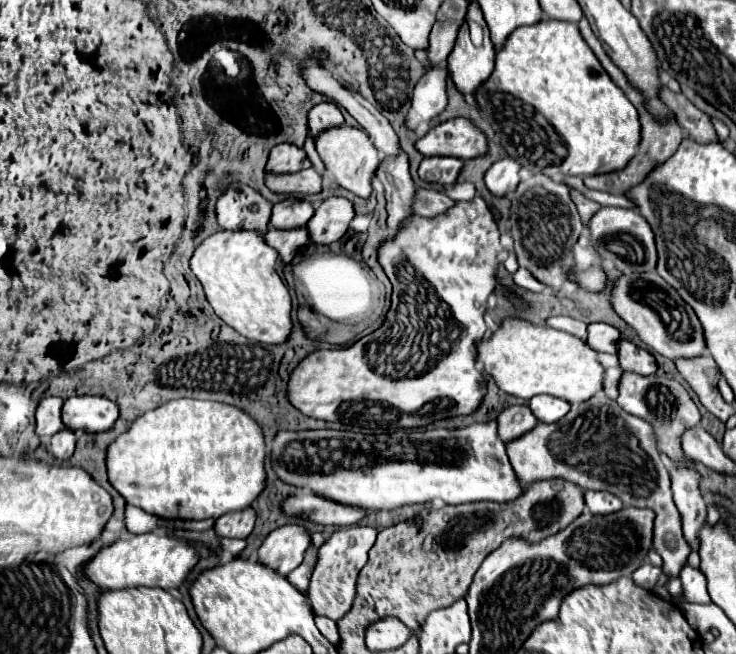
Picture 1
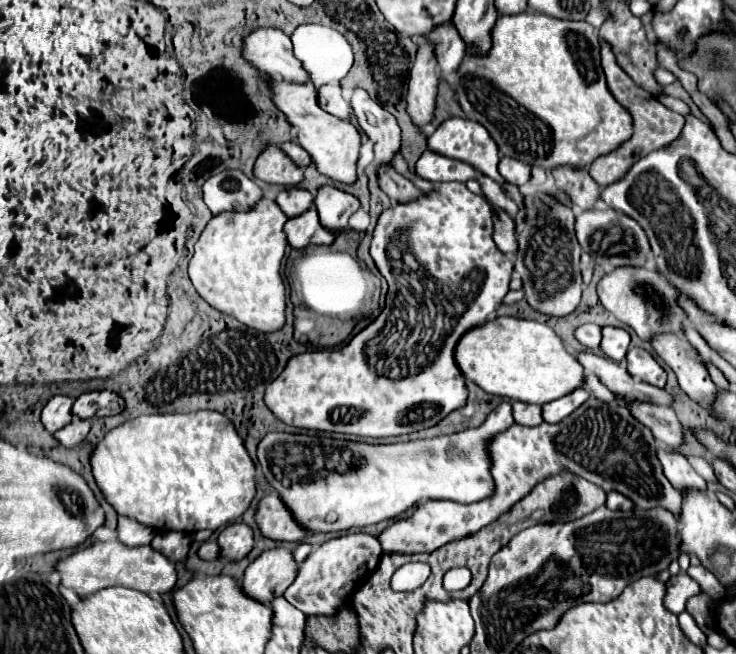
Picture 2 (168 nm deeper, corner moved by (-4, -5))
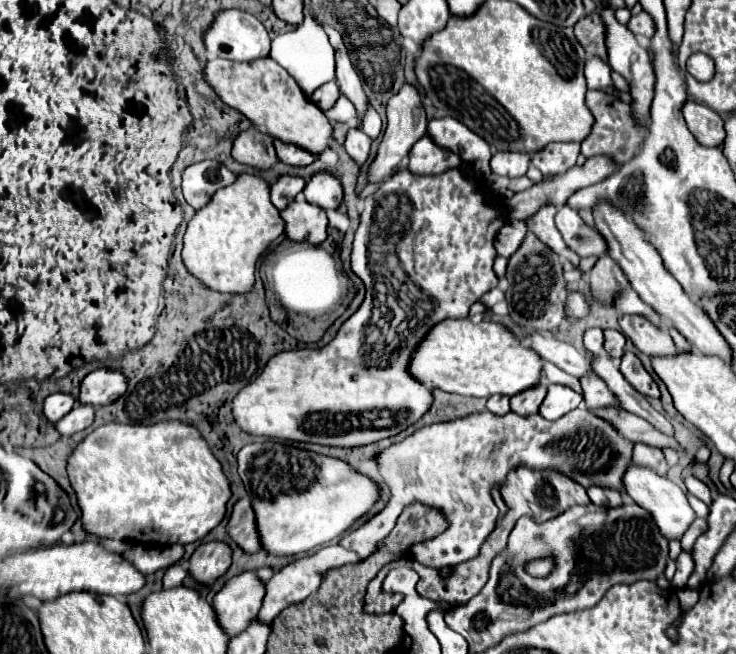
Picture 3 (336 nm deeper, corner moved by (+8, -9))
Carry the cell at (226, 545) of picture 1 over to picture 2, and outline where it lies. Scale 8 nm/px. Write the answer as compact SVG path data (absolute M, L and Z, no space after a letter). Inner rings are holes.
M214 540L202 542L202 546L198 550L198 556L202 560L216 560L216 558L220 558L220 546L218 546L218 542L214 542Z

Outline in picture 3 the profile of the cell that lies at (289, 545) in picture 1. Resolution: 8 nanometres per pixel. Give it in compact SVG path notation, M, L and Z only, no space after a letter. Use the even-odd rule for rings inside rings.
M254 572L234 576L214 596L214 612L220 626L226 628L228 636L240 634L250 620L258 614L264 598L264 584Z

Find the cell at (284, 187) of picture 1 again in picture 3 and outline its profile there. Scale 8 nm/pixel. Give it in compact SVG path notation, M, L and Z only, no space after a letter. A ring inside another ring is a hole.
M248 128L234 138L232 156L234 156L234 160L238 160L242 164L266 170L278 162L272 142L274 142L272 136L256 130L256 128Z

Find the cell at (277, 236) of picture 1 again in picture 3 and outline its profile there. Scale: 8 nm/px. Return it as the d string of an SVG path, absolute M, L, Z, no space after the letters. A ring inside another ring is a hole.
M296 198L280 214L286 222L286 236L290 240L308 240L310 244L322 244L326 240L328 218L324 208L316 208L314 204L308 204L304 198Z

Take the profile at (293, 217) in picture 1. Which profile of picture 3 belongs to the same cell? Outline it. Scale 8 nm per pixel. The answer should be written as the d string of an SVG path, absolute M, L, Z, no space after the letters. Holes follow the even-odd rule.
M280 176L274 184L272 184L272 204L276 204L278 210L284 210L302 190L304 190L304 184L306 180L300 178L300 176Z

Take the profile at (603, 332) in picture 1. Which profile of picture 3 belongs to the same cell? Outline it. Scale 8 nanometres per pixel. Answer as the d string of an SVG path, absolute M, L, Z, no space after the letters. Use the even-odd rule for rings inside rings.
M604 330L604 350L612 356L612 358L622 358L624 354L624 344L626 344L626 338L618 332L618 330Z

